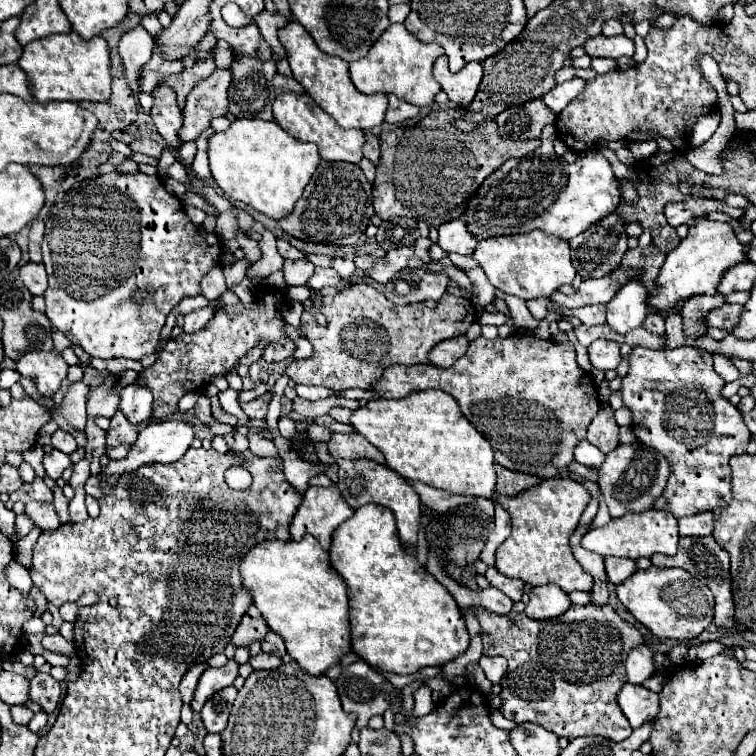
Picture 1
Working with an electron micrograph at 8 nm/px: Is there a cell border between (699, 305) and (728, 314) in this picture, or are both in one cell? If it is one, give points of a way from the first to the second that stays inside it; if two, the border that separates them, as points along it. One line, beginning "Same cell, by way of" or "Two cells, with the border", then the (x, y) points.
Two cells, with the border (708, 327), (706, 322), (706, 316), (713, 309), (718, 309), (725, 303)

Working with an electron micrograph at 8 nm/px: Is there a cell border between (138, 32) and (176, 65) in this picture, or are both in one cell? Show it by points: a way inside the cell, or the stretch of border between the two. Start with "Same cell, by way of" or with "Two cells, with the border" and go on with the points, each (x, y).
Two cells, with the border (140, 93), (140, 70), (144, 67), (144, 64), (148, 63), (148, 60), (150, 60), (150, 58), (152, 57), (153, 49), (156, 48)

